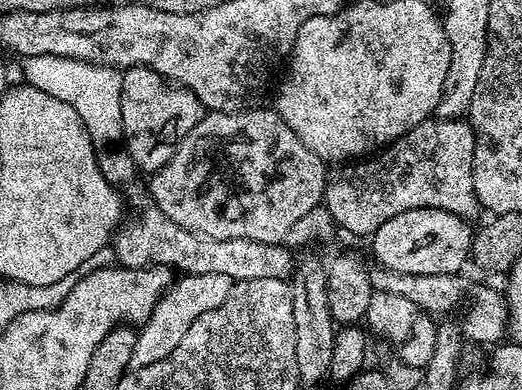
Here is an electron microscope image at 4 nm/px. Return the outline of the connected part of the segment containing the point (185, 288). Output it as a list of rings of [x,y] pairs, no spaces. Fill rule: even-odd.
[[[200,273],[175,278],[170,288],[160,297],[156,309],[152,309],[152,317],[141,324],[136,349],[132,349],[130,366],[143,367],[152,365],[152,361],[164,361],[164,357],[168,357],[168,353],[176,349],[180,337],[184,337],[188,329],[192,329],[192,321],[196,321],[196,317],[224,305],[224,297],[228,297],[234,284],[235,280],[224,277],[224,273]]]

